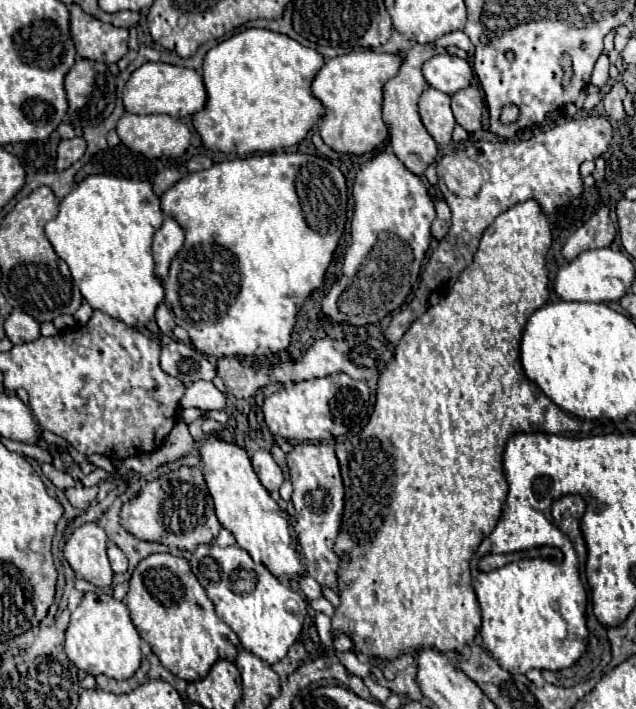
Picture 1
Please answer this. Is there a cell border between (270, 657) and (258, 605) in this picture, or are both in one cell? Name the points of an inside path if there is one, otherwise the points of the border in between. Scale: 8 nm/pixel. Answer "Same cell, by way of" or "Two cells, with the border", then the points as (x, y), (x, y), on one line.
Same cell, by way of (274, 637), (258, 620)

